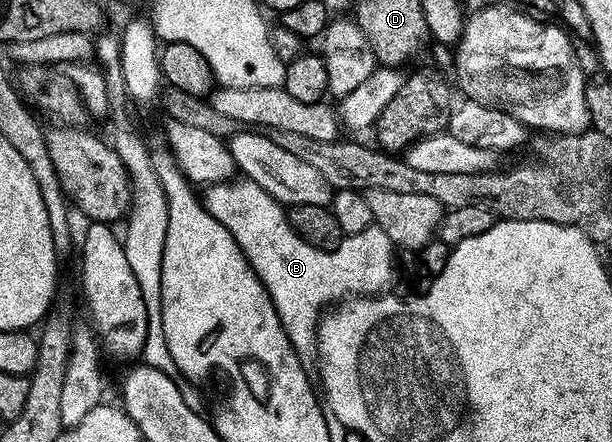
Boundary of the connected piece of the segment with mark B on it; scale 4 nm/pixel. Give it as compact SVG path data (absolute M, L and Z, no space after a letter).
M234 178L231 180L226 180L224 184L208 185L208 187L204 189L204 192L203 203L206 211L212 214L223 226L227 226L227 230L231 234L231 238L235 238L235 242L241 247L241 252L247 258L247 262L255 270L257 277L259 277L263 282L263 286L267 290L267 294L275 306L275 310L279 314L279 322L283 326L283 330L287 334L287 338L291 342L291 346L297 351L297 355L302 358L308 358L308 356L312 357L314 353L316 353L317 325L326 309L328 309L330 306L336 305L338 302L344 301L349 297L356 298L358 296L371 296L374 294L384 293L386 289L388 289L385 287L387 287L388 284L393 280L393 272L395 276L395 247L391 238L389 238L381 228L370 226L363 230L359 230L358 233L353 235L346 235L344 239L342 239L341 245L339 245L338 248L332 248L332 250L328 252L327 250L316 248L315 246L311 246L309 243L307 243L306 240L291 226L288 211L286 211L283 205L275 198L271 198L271 194L267 194L253 180Z

